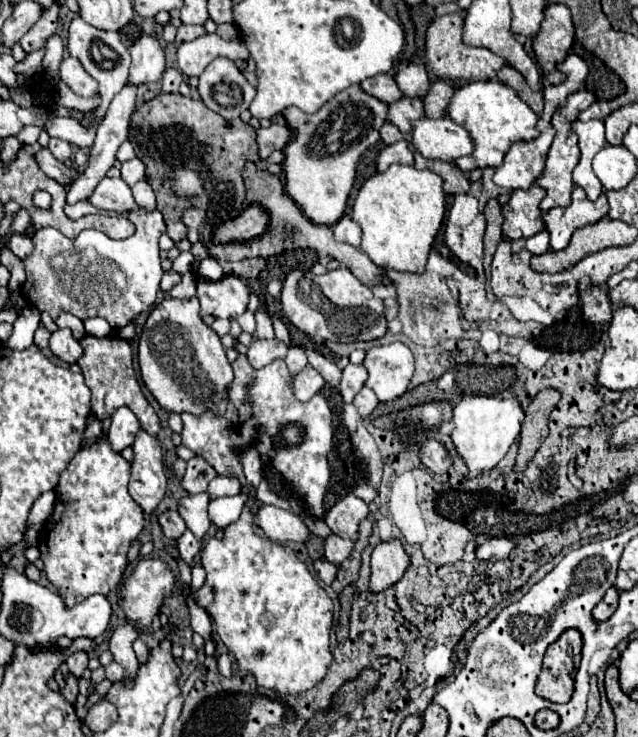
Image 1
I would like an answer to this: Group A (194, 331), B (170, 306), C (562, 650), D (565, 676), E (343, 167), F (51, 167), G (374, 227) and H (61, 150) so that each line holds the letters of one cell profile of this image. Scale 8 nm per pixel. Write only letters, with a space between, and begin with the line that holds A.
A B
C D
E
F
G
H

